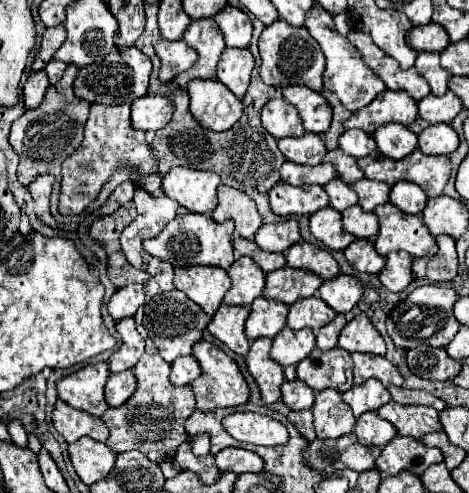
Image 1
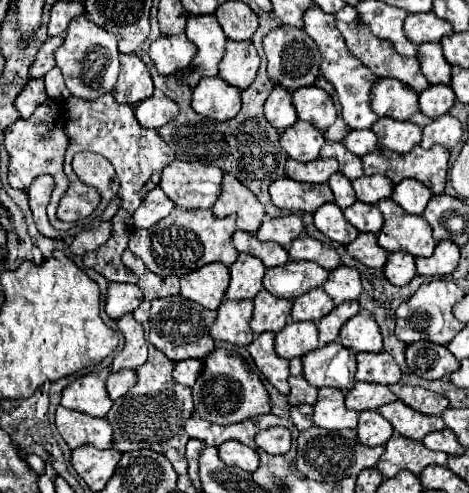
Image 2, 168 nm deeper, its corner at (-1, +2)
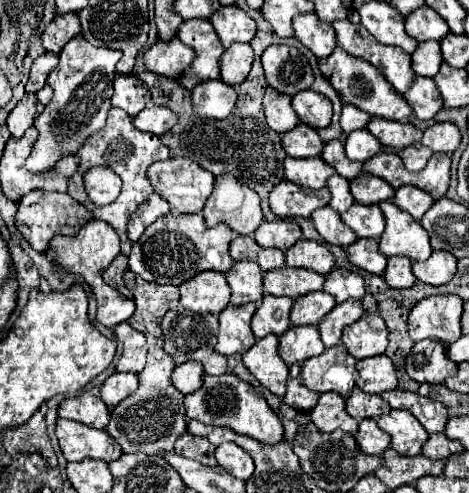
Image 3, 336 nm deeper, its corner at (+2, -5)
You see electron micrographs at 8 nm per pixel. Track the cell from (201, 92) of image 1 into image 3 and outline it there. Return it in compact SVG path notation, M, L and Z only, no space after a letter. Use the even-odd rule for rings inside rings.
M210 79L192 91L192 105L200 117L226 119L236 105L236 97L238 93L232 85L226 85L220 79Z

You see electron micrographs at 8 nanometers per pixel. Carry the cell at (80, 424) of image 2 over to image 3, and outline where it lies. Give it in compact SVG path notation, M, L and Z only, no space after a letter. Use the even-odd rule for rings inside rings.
M58 419L56 437L66 461L82 461L90 457L110 463L122 455L116 439L112 439L104 429L92 429L78 421Z

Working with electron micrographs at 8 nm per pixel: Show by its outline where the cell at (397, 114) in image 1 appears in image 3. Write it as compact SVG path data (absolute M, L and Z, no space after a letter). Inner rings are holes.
M336 47L332 55L320 59L320 71L330 81L330 85L342 97L344 103L354 105L354 107L366 111L368 115L394 119L394 121L404 121L412 115L412 109L406 103L406 99L384 79L382 71L378 67L372 67L372 63L368 63L364 59L346 55L346 51L342 47Z

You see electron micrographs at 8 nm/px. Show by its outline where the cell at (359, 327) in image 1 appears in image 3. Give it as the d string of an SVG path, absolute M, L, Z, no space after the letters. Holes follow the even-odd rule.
M362 315L356 323L344 327L342 343L356 359L382 355L388 345L388 327L380 315Z

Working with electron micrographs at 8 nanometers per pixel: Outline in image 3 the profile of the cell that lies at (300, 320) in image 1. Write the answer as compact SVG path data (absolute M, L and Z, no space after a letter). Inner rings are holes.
M312 291L300 299L294 301L290 319L292 325L318 325L320 319L334 309L336 301L326 291Z

